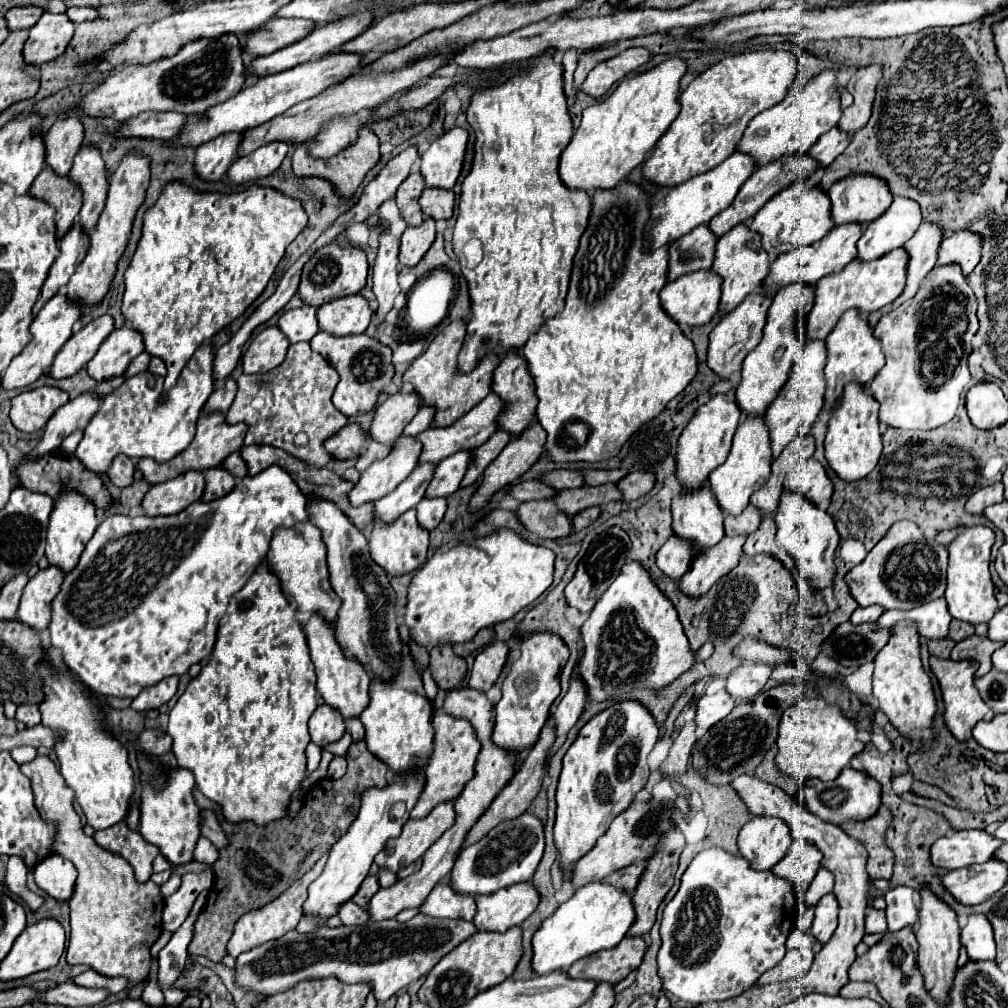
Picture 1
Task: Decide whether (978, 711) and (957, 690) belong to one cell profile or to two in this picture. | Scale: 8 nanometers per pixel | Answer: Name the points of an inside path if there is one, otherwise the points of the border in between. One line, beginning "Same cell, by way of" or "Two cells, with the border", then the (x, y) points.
Same cell, by way of (966, 702)

